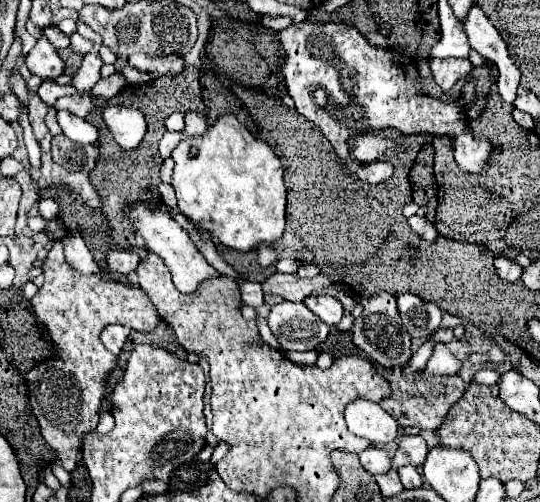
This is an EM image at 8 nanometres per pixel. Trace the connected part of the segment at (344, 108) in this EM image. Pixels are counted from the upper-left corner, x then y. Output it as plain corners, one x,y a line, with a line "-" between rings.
292,23
278,31
286,59
282,77
296,109
308,121
318,125
324,135
338,135
332,139
334,151
350,163
350,171
366,183
382,183
392,177
392,165
384,161
358,163
350,159
348,141
360,131
382,131
396,127
404,135
430,133
448,135
454,141
454,157
460,169
480,173
492,153
490,141
468,133
468,123
458,103
442,103
420,93
420,79
412,59
394,49
378,49
348,23

